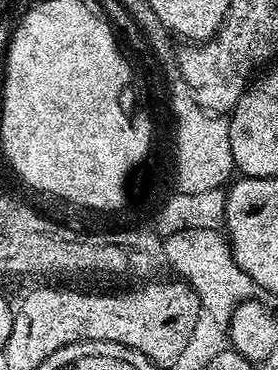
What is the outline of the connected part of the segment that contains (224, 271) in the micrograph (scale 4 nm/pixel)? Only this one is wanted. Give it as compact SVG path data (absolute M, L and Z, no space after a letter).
M178 230L175 234L164 237L162 244L164 246L166 265L170 269L173 268L177 271L174 273L180 274L182 279L195 290L199 306L209 306L213 312L217 312L221 316L232 316L238 305L242 304L243 301L252 300L258 295L257 284L235 262L228 239L219 230Z

